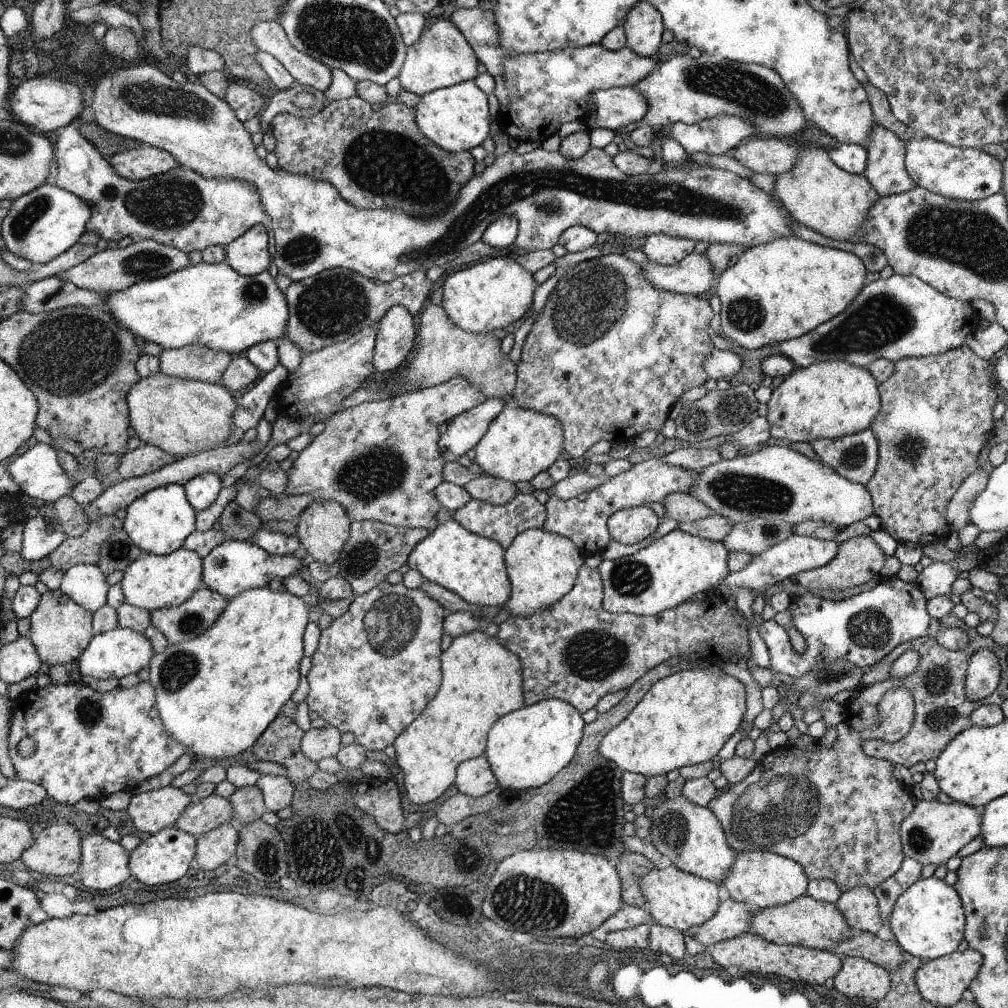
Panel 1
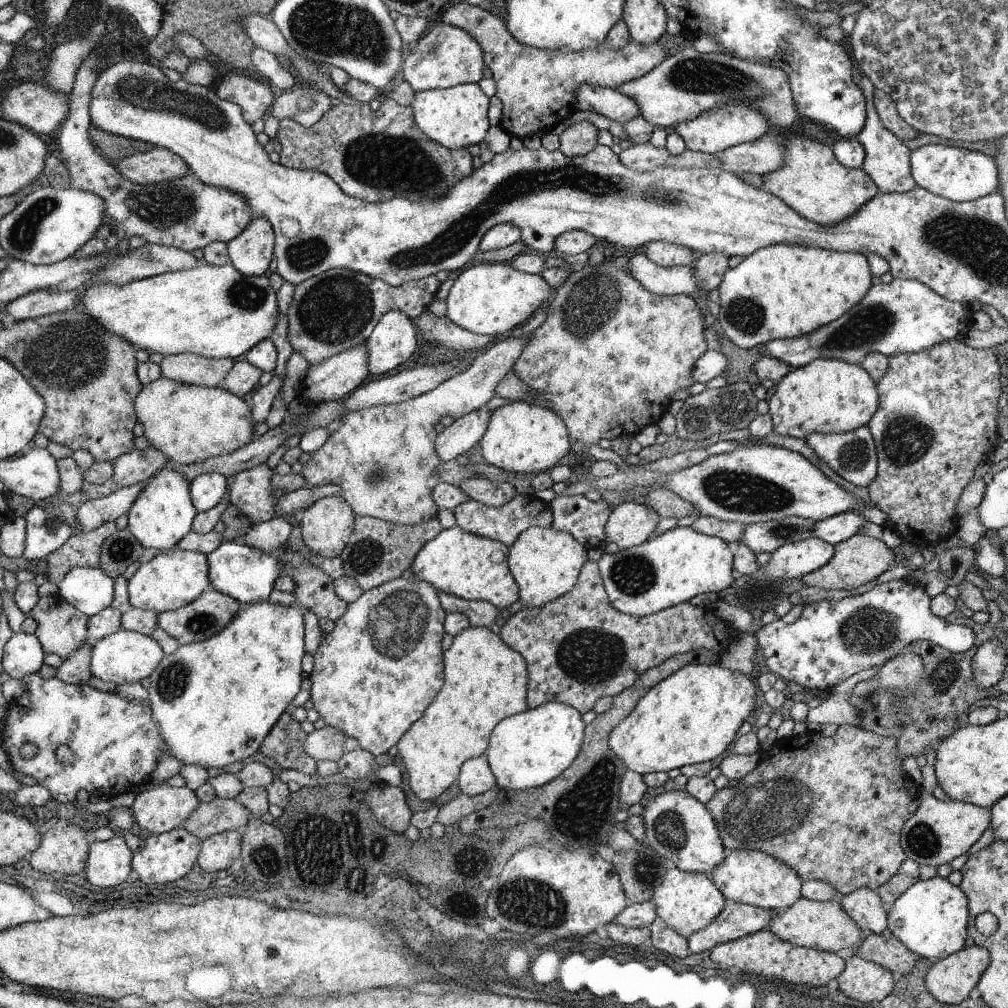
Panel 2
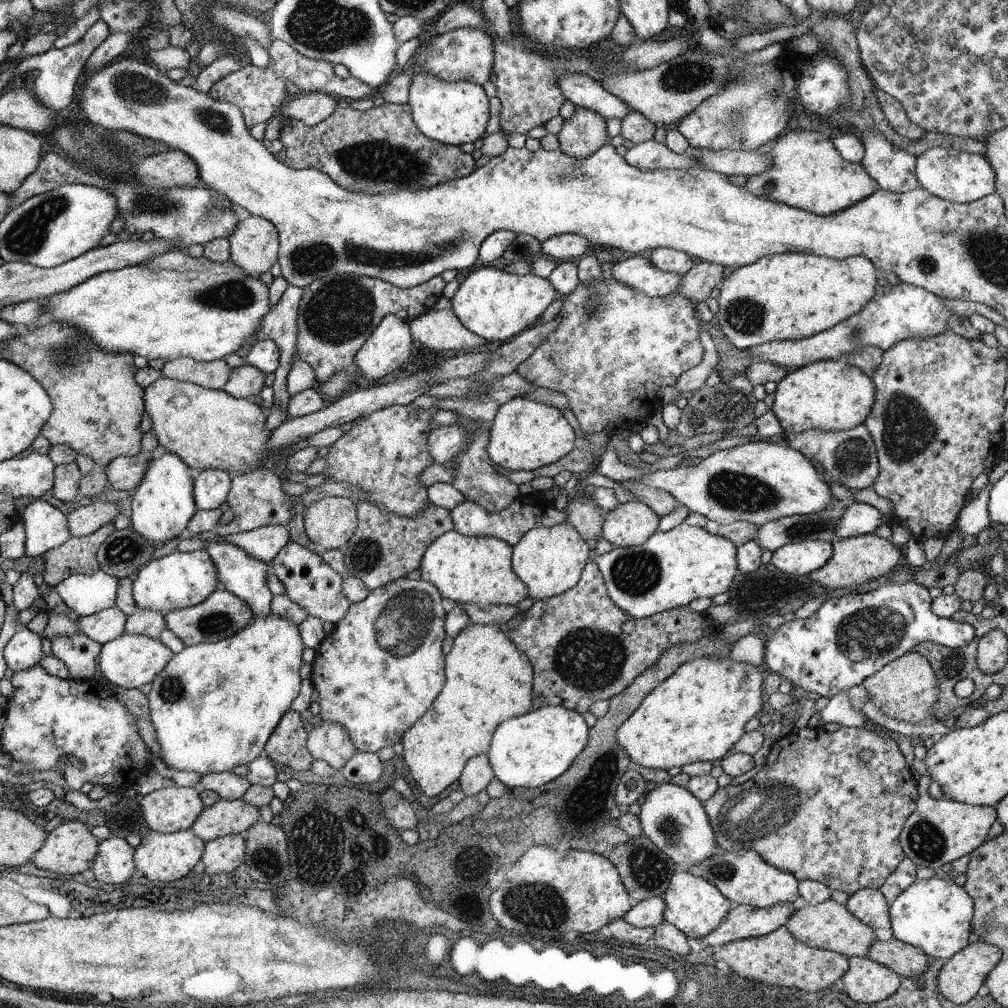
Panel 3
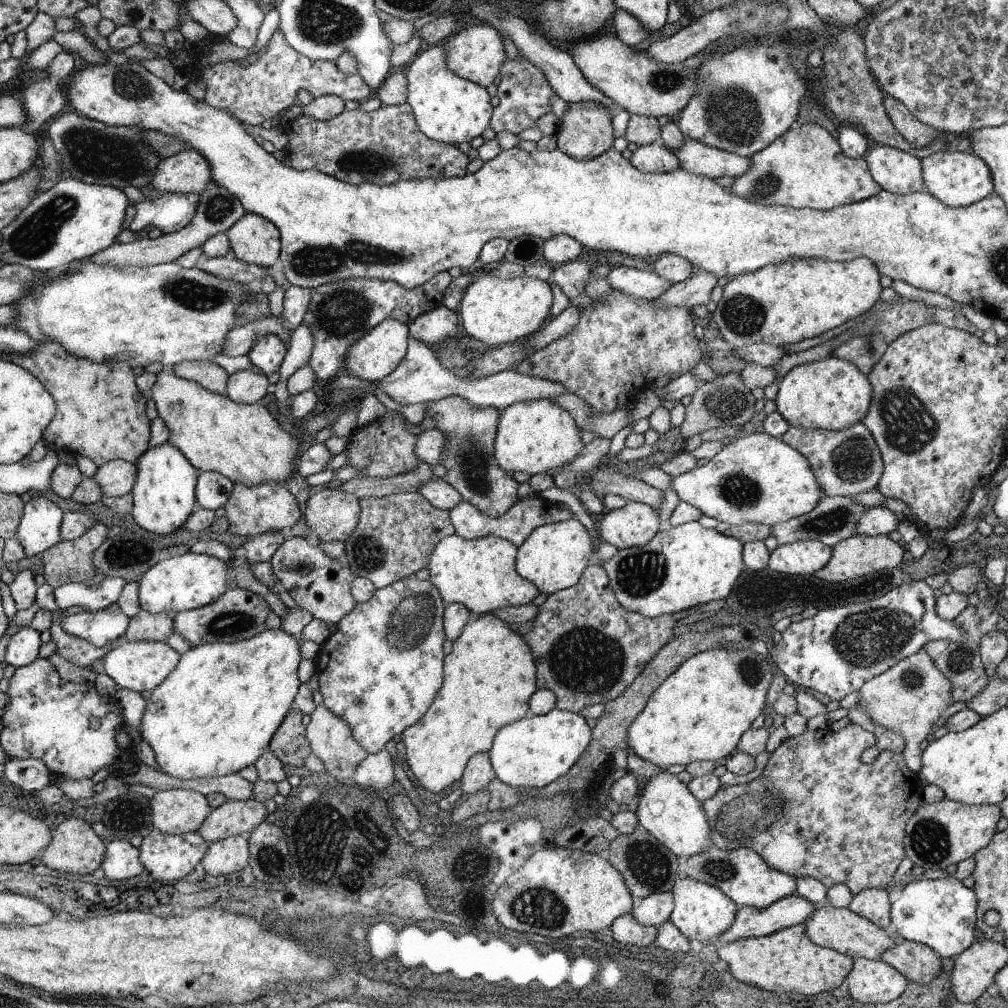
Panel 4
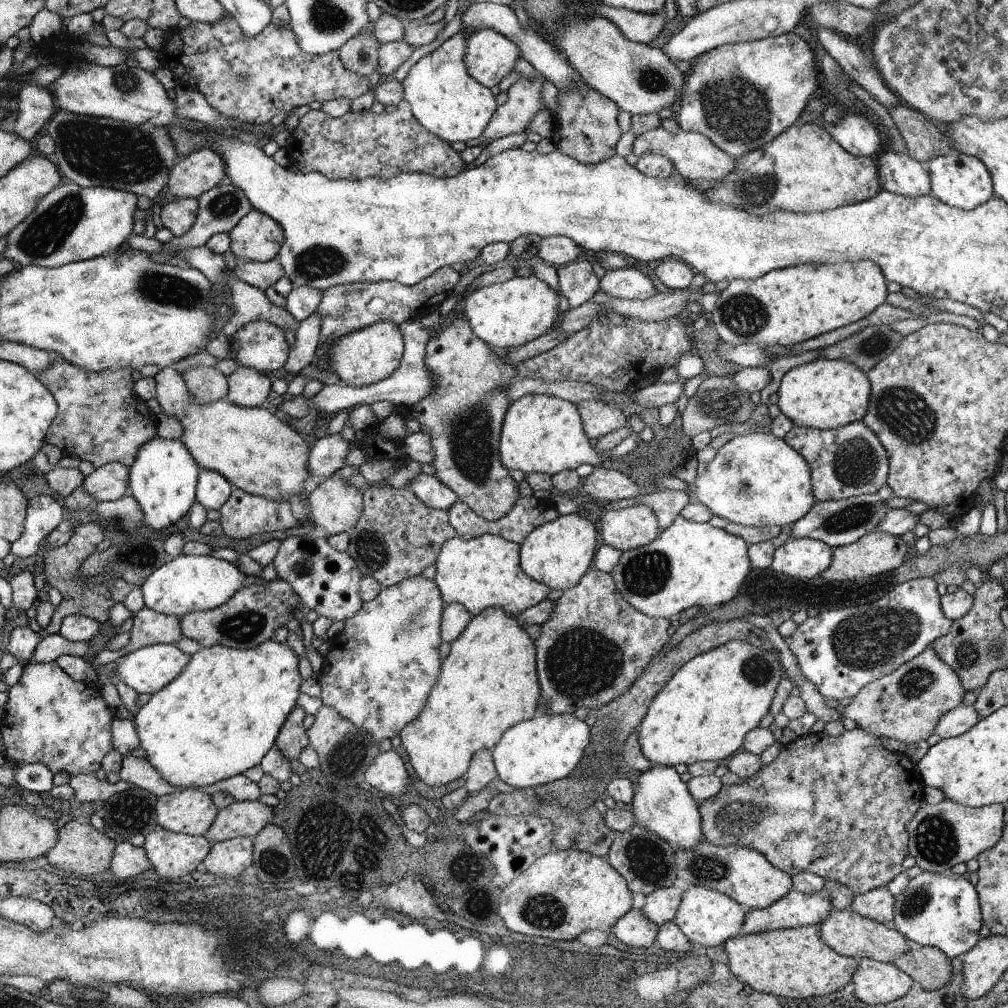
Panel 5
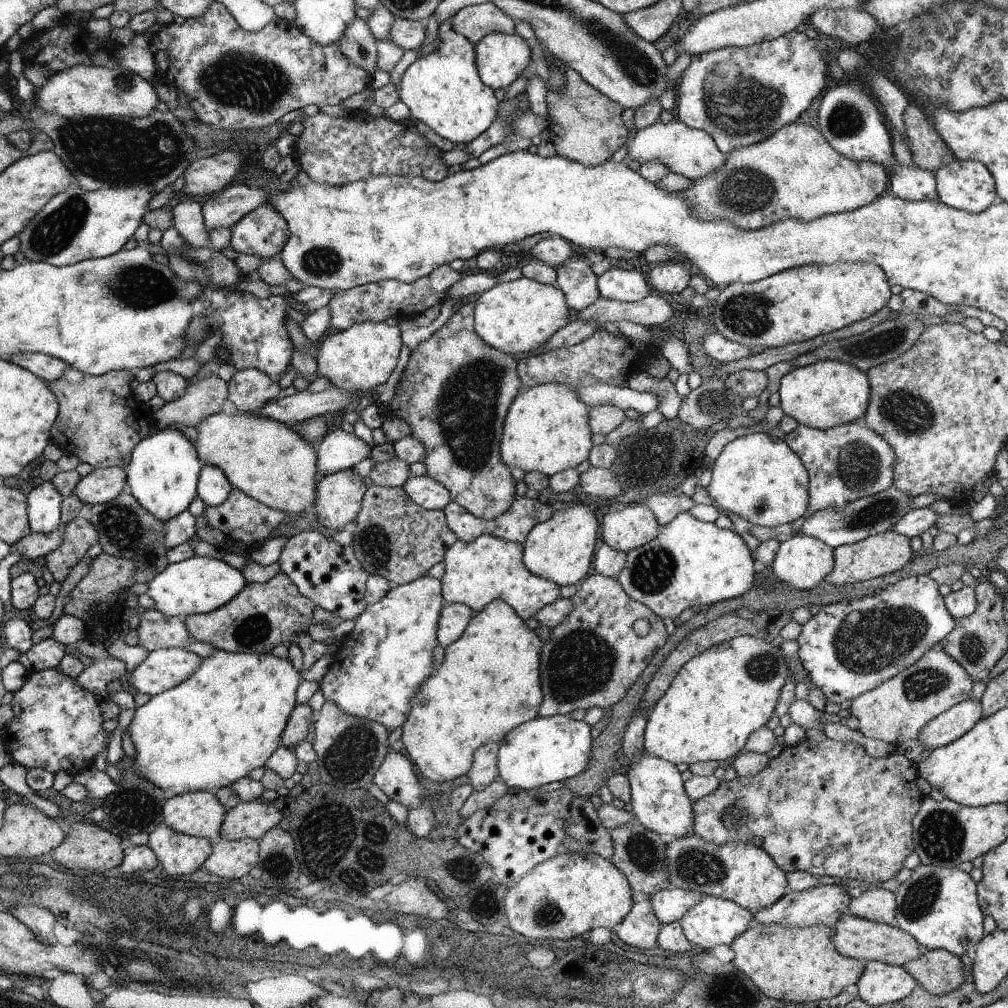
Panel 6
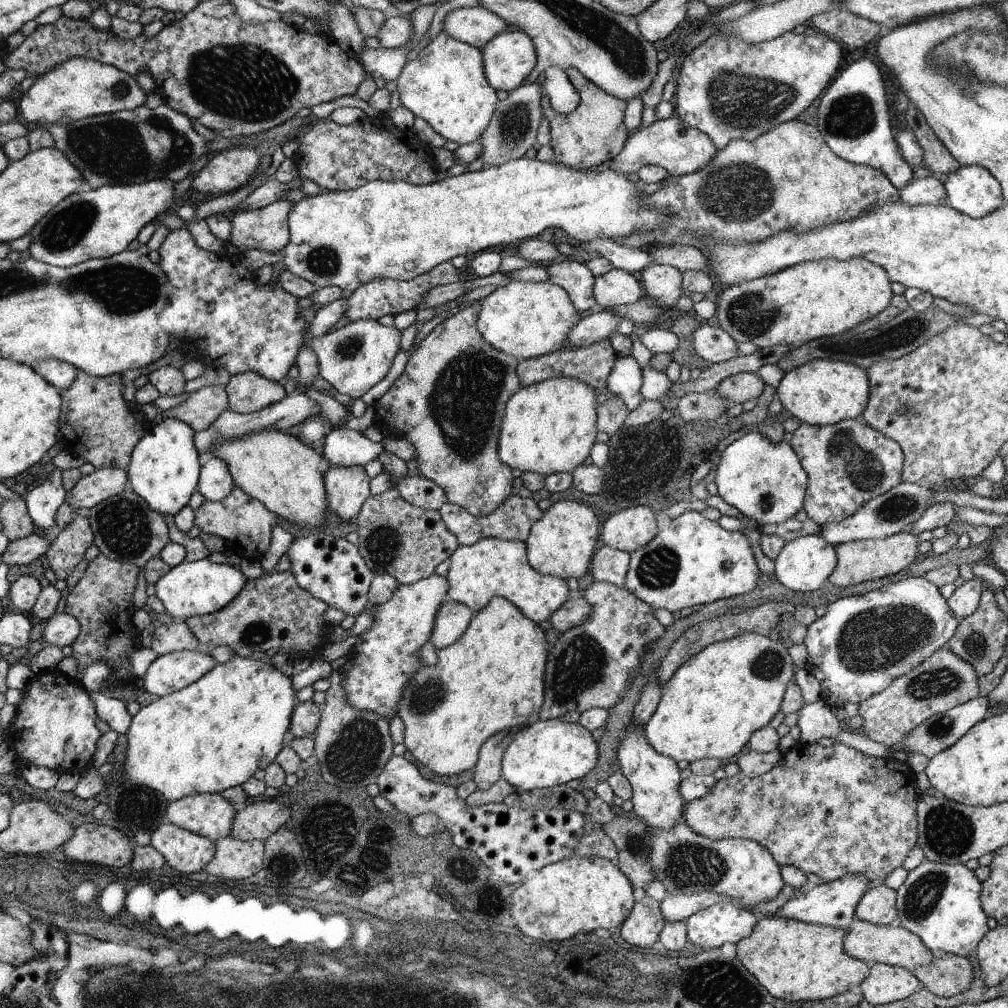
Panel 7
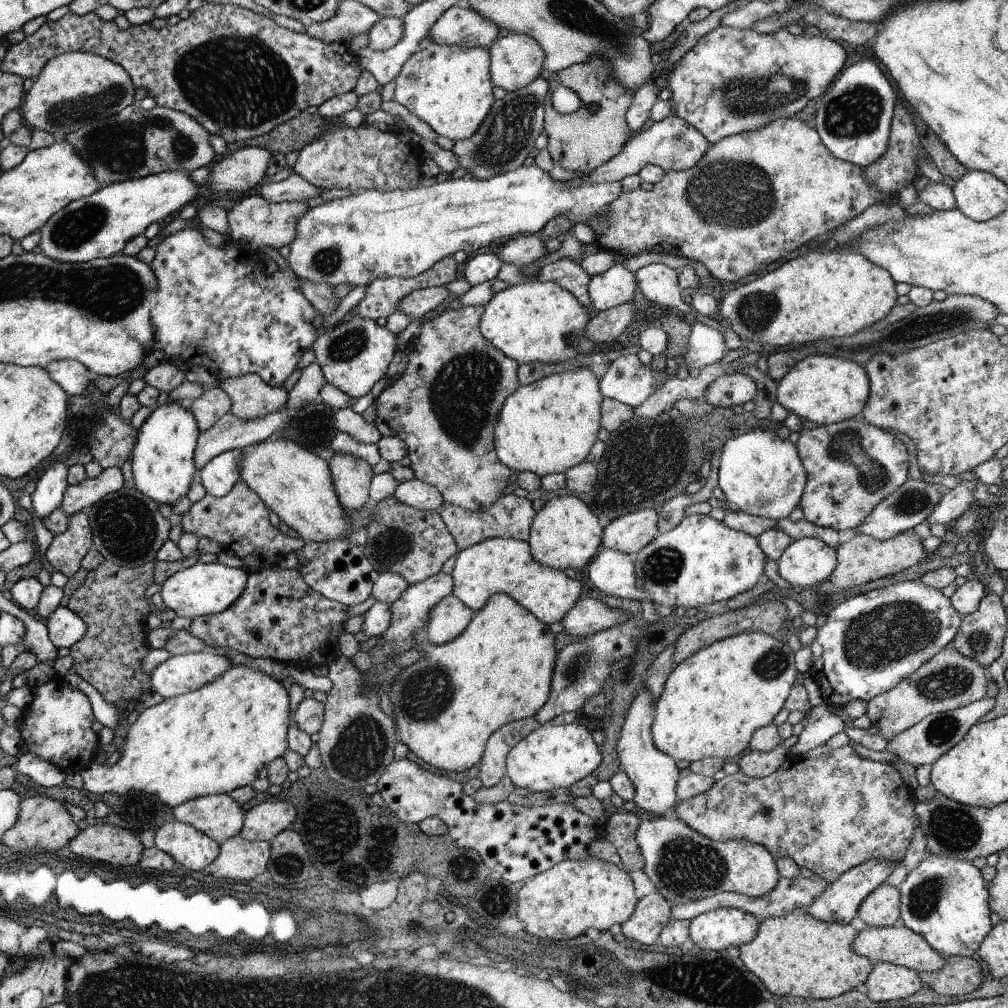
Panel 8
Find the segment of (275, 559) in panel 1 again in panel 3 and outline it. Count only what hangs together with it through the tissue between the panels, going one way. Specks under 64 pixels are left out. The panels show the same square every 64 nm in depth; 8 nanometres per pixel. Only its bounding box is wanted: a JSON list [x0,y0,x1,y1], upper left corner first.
[204,537,273,616]

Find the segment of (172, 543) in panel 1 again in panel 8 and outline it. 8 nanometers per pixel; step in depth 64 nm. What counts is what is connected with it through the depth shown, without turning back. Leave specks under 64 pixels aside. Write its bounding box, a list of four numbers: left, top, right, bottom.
[132,403,200,506]

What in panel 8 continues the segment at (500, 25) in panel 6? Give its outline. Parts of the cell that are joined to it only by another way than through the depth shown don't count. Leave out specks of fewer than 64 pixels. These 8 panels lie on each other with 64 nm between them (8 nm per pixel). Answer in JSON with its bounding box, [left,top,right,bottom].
[427,5,500,47]

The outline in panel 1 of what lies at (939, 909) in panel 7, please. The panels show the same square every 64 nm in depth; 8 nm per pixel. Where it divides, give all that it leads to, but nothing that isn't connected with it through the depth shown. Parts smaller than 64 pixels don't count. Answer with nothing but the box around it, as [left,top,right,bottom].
[887,875,966,961]

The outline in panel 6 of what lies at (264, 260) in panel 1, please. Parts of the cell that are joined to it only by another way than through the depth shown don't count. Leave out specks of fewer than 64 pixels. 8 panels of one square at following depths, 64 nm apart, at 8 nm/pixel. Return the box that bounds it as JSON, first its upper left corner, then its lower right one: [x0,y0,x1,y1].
[229,205,288,259]

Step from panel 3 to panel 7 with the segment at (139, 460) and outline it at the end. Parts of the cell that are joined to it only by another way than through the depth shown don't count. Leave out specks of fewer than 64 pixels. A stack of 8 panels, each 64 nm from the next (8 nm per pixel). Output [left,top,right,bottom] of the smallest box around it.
[66,468,128,508]

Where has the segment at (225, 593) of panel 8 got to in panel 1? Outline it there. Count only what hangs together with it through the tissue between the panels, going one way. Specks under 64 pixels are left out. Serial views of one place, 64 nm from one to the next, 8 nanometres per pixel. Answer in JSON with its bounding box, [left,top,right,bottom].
[120,547,202,611]

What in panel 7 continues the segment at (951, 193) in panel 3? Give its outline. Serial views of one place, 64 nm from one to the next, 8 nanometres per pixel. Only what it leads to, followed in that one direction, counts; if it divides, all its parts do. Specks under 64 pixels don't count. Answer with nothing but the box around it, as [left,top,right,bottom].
[941,166,1006,218]

